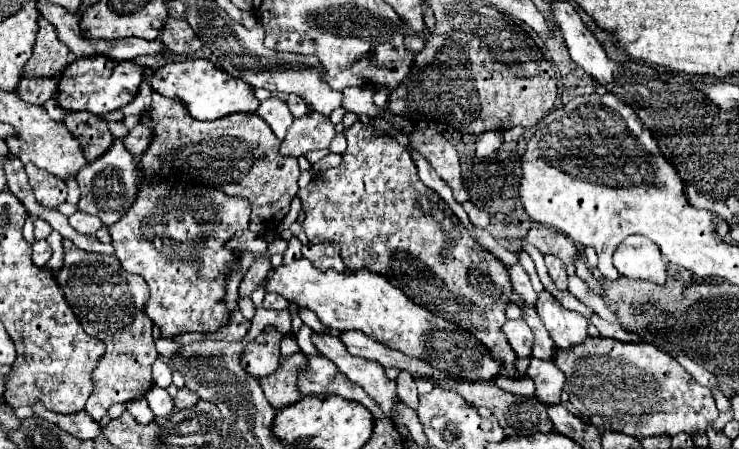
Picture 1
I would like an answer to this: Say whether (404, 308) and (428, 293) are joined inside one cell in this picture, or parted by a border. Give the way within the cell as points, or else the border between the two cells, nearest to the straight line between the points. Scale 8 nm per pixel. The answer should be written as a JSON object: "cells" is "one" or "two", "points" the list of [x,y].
{"cells":"two","points":[[383,275],[413,302],[416,302],[419,306],[424,306],[435,316],[440,316],[449,322],[455,323]]}

